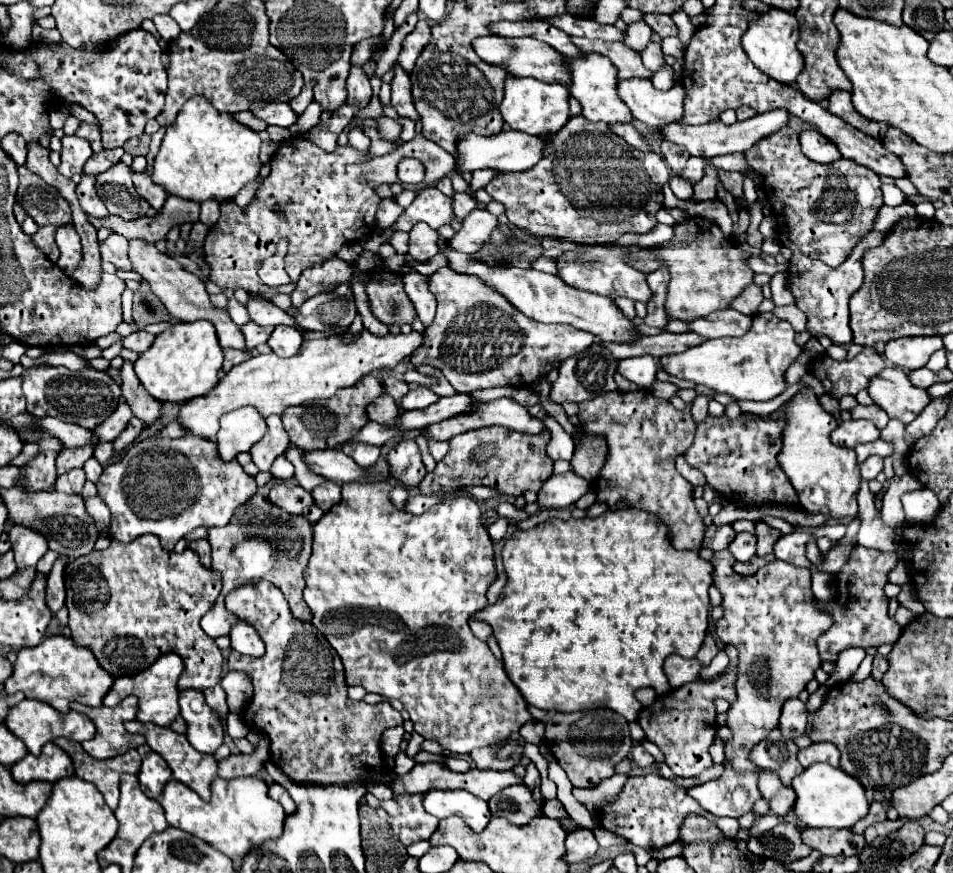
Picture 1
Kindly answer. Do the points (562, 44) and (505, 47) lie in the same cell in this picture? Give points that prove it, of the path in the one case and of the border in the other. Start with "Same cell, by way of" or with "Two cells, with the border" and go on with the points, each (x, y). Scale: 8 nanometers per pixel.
Two cells, with the border (490, 33), (504, 37), (536, 38), (541, 42), (545, 42), (545, 44), (549, 44), (551, 48), (560, 52), (563, 56)

